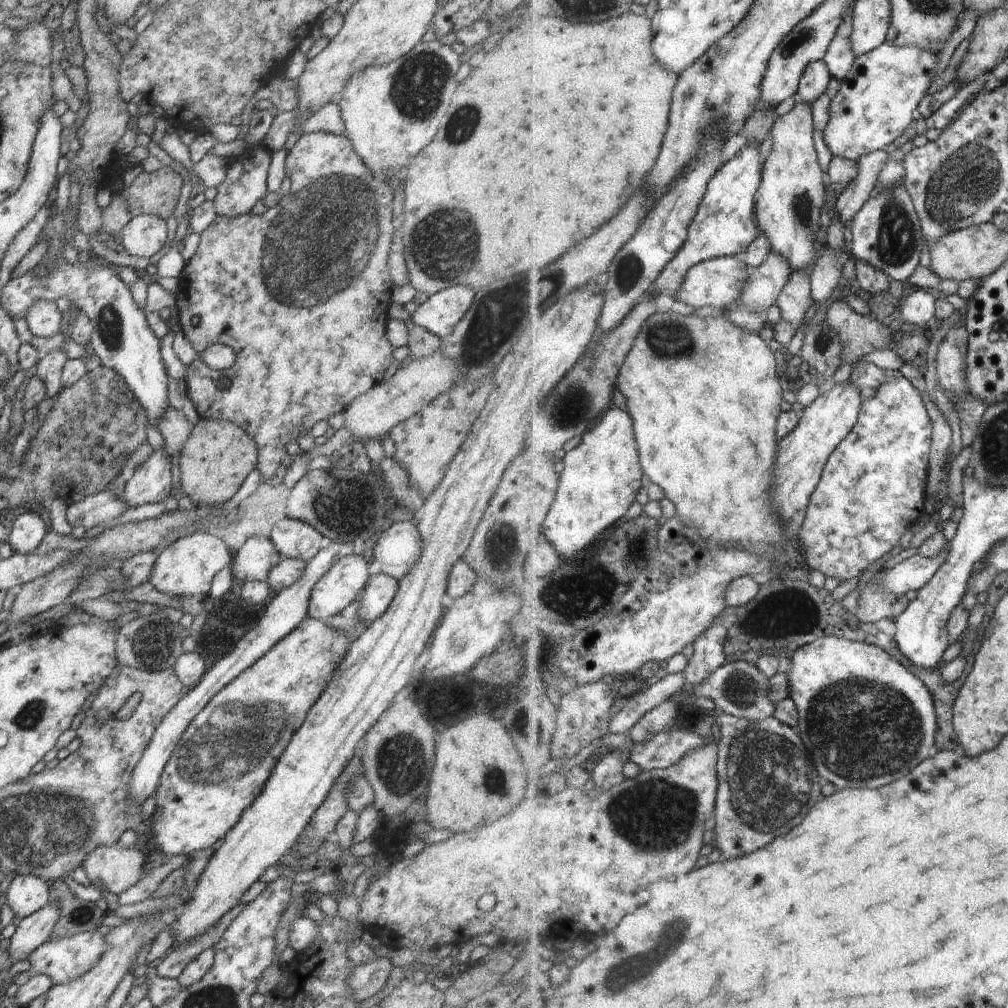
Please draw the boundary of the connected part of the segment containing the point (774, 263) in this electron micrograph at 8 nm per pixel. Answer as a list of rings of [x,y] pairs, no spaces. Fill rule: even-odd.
[[[777,253],[770,254],[760,267],[750,270],[749,283],[741,299],[725,311],[749,307],[753,312],[768,313],[778,303],[794,272],[789,259]]]

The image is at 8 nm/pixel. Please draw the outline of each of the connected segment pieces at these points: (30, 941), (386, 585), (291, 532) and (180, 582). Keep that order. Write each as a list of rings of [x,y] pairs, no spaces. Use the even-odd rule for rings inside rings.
[[[52,901],[39,912],[25,917],[10,940],[8,949],[10,960],[14,963],[24,959],[44,942],[47,942],[60,920],[60,908]]]
[[[383,573],[370,575],[361,599],[353,606],[349,614],[357,613],[368,626],[386,613],[398,588],[399,581],[393,577]]]
[[[287,517],[274,526],[269,540],[284,558],[299,559],[304,562],[315,558],[324,544],[324,537],[312,526]]]
[[[195,532],[192,535],[177,539],[169,545],[154,564],[150,574],[150,584],[162,593],[170,596],[177,594],[201,596],[209,594],[213,577],[219,571],[231,567],[233,551],[228,549],[222,539],[212,533]]]

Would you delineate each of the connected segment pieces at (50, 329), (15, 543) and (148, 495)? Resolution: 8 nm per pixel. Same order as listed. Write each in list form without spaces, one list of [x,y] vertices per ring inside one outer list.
[[[46,300],[34,302],[24,319],[32,335],[48,338],[59,334],[61,312],[55,302]]]
[[[28,510],[14,522],[9,543],[15,553],[34,553],[46,533],[46,524],[41,520],[40,513]]]
[[[164,447],[158,448],[134,470],[120,495],[127,506],[137,507],[149,502],[162,502],[172,490],[172,460]]]

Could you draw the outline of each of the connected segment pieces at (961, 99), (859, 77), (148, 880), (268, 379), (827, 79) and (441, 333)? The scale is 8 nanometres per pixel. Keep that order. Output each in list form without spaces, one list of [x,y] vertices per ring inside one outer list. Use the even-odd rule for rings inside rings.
[[[988,70],[988,72],[986,72],[984,76],[980,76],[978,80],[974,80],[974,82],[970,82],[970,84],[963,86],[951,100],[947,101],[935,113],[927,118],[925,121],[926,126],[929,129],[949,129],[953,124],[952,119],[955,118],[957,110],[964,104],[967,104],[967,98],[971,94],[983,89],[985,83],[993,77],[992,73],[993,70]]]
[[[889,40],[876,51],[858,57],[850,75],[843,81],[840,93],[833,99],[832,119],[825,131],[826,143],[839,156],[854,161],[885,150],[918,120],[920,102],[926,98],[940,56],[936,49],[899,46]]]
[[[173,855],[164,861],[161,865],[153,868],[146,874],[140,882],[129,890],[119,895],[118,903],[120,905],[132,905],[150,899],[153,893],[158,890],[162,881],[173,871],[183,868],[188,864],[188,855]]]
[[[318,132],[302,135],[287,153],[286,176],[292,181],[290,192],[285,196],[282,195],[281,202],[274,204],[274,208],[268,208],[267,212],[262,212],[262,215],[247,213],[233,218],[217,215],[212,224],[199,234],[197,253],[182,268],[178,277],[179,289],[175,294],[182,333],[198,353],[190,366],[187,366],[187,374],[184,378],[185,394],[194,404],[201,419],[223,419],[232,422],[253,439],[258,452],[257,469],[262,475],[263,482],[270,485],[283,485],[286,472],[293,462],[293,457],[286,449],[288,442],[298,441],[300,434],[310,435],[311,429],[318,421],[342,413],[352,400],[369,392],[376,384],[384,382],[384,374],[396,364],[392,356],[393,349],[386,335],[387,322],[390,320],[389,307],[392,304],[391,294],[395,285],[388,265],[390,246],[393,244],[396,232],[396,223],[392,221],[395,196],[389,182],[374,177],[356,155],[349,140],[339,135]],[[194,316],[200,318],[197,326],[192,324]],[[220,342],[228,344],[236,352],[236,364],[228,370],[209,368],[199,356],[208,346]],[[222,378],[230,380],[226,388],[219,386]]]
[[[824,61],[814,62],[807,70],[801,81],[798,93],[802,101],[814,105],[824,94],[828,93],[834,76],[830,73],[829,65]]]
[[[453,285],[431,295],[409,318],[424,331],[441,340],[449,336],[455,325],[473,306],[474,292],[465,285]]]

